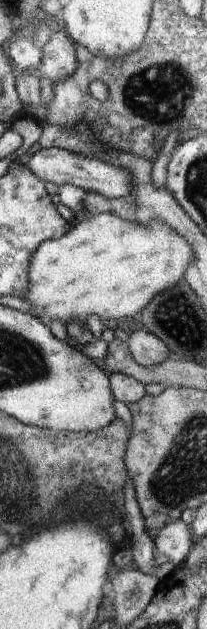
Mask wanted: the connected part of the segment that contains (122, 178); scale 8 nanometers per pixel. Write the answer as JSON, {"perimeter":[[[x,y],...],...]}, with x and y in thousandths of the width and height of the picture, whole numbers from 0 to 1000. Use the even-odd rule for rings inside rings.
{"perimeter":[[[174,232],[126,264],[188,286],[217,291],[256,289],[275,296],[353,293],[353,296],[386,299],[396,304],[488,308],[488,312],[512,312],[536,318],[628,313],[633,286],[623,286],[623,273],[604,273],[594,267],[546,264],[527,258],[488,258],[483,254],[459,254],[459,251],[396,250],[324,237],[266,234],[217,237]]]}

